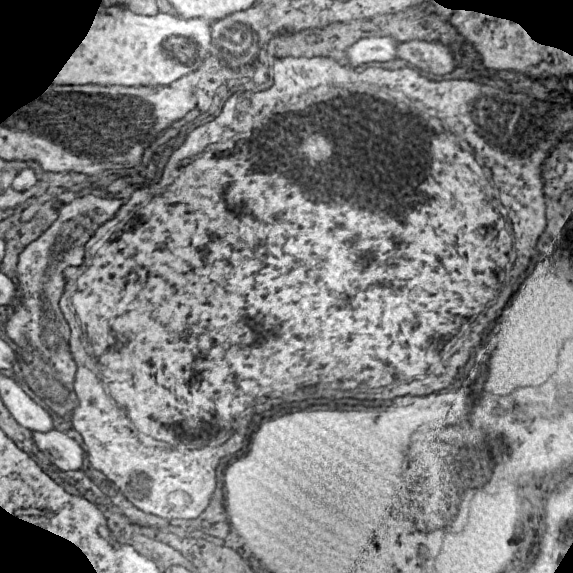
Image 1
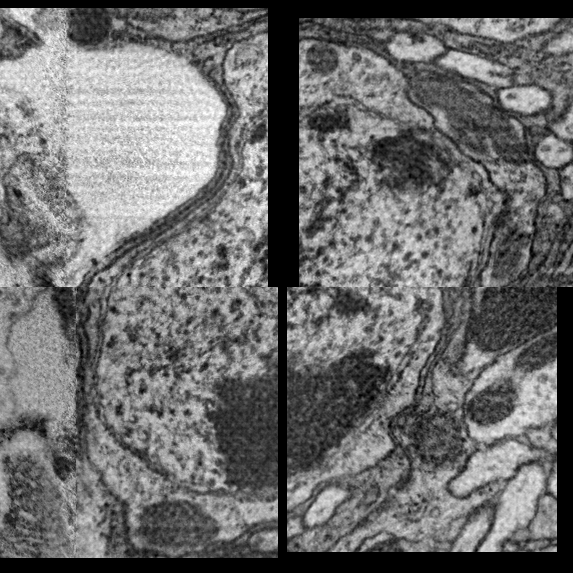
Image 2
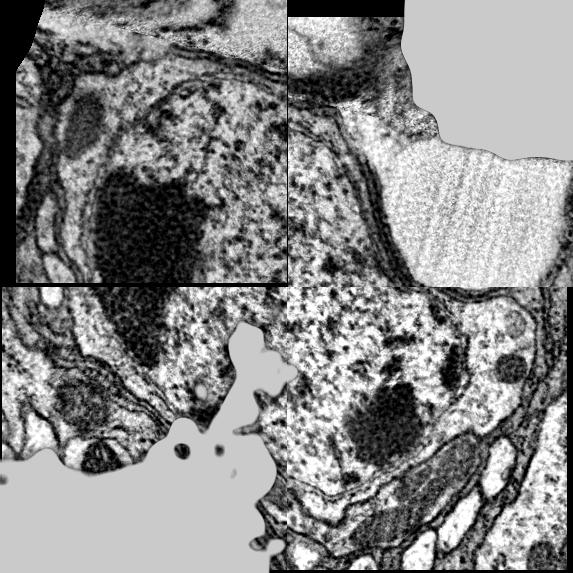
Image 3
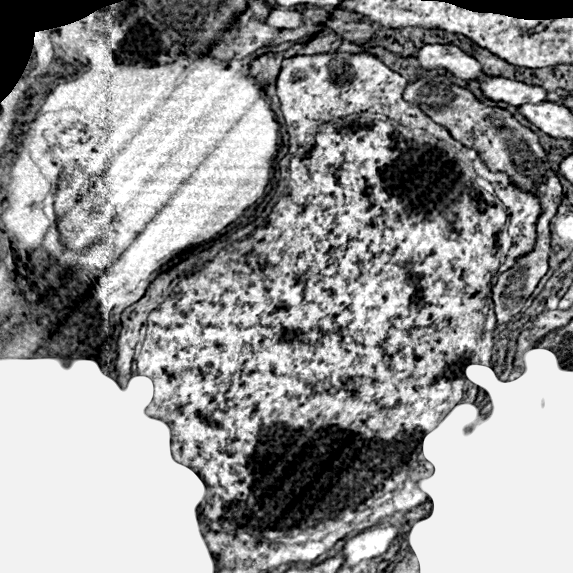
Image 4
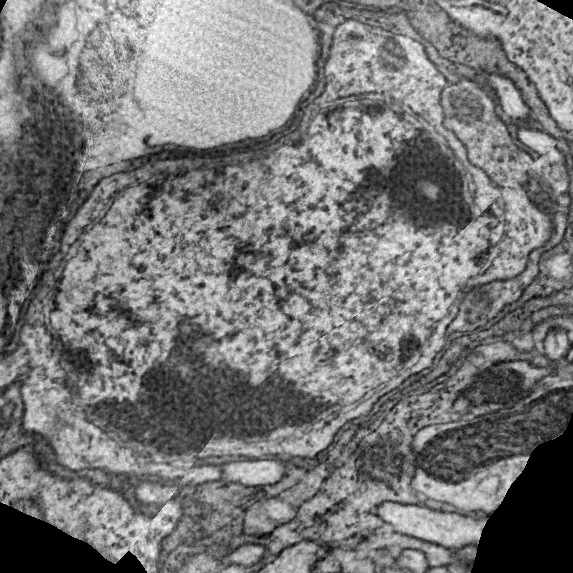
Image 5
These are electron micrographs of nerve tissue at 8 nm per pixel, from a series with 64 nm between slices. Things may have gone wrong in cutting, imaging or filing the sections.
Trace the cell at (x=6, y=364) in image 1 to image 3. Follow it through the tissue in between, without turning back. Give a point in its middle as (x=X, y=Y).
(x=416, y=562)

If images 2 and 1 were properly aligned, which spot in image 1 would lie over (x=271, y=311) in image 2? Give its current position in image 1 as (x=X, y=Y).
(x=313, y=256)

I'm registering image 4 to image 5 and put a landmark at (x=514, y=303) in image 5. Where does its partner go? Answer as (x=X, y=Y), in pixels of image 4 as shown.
(x=545, y=278)

